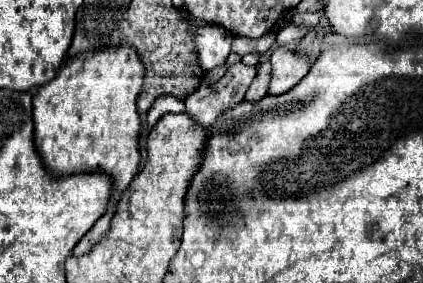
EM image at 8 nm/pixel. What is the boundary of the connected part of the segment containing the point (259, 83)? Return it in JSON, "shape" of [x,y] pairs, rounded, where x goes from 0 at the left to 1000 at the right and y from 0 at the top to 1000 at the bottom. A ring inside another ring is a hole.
{"shape":[[[619,216],[615,237],[610,237],[610,265],[605,279],[596,286],[591,314],[586,314],[586,336],[582,336],[582,357],[591,364],[610,364],[619,343],[634,336],[634,293],[638,293],[638,265],[643,265],[643,237],[638,237],[638,216]]]}

